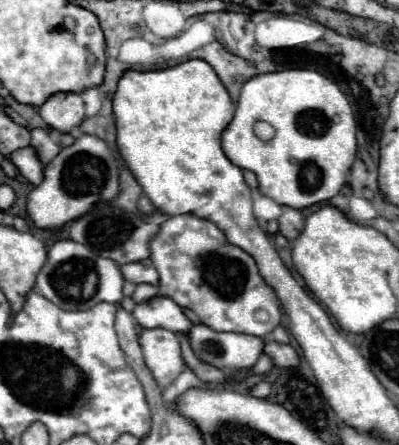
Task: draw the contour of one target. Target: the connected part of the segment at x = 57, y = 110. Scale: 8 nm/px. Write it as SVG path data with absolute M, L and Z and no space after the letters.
M53 94L37 110L51 128L63 134L85 120L85 104L81 100L81 94Z

